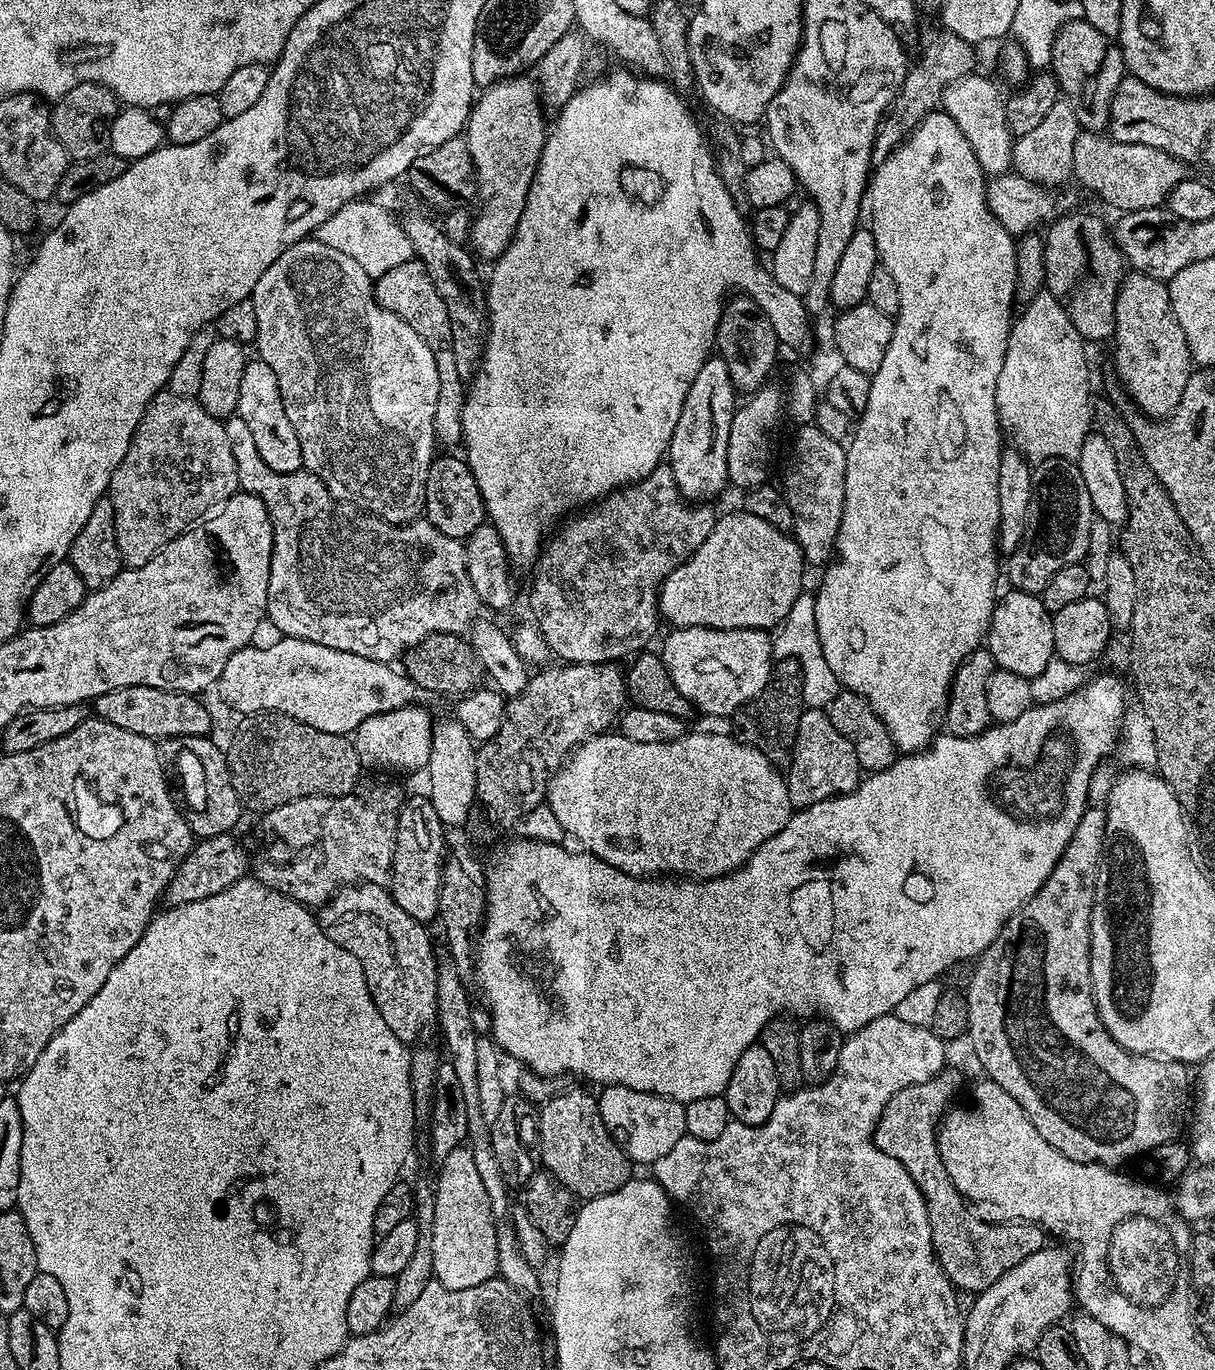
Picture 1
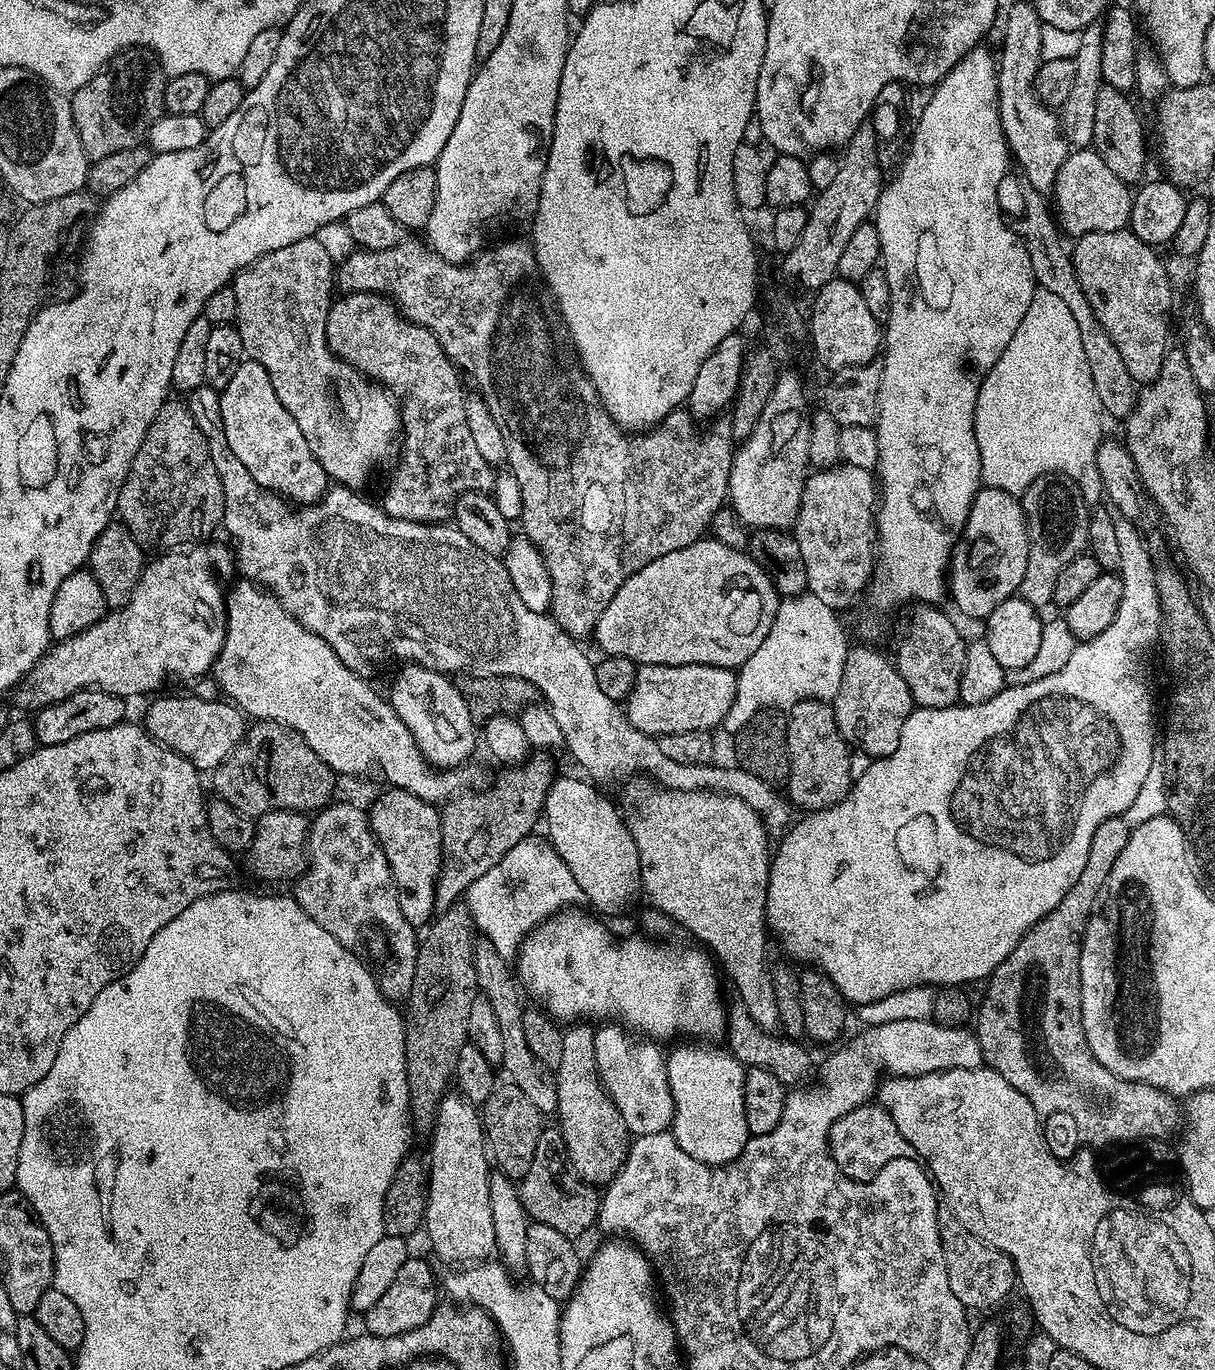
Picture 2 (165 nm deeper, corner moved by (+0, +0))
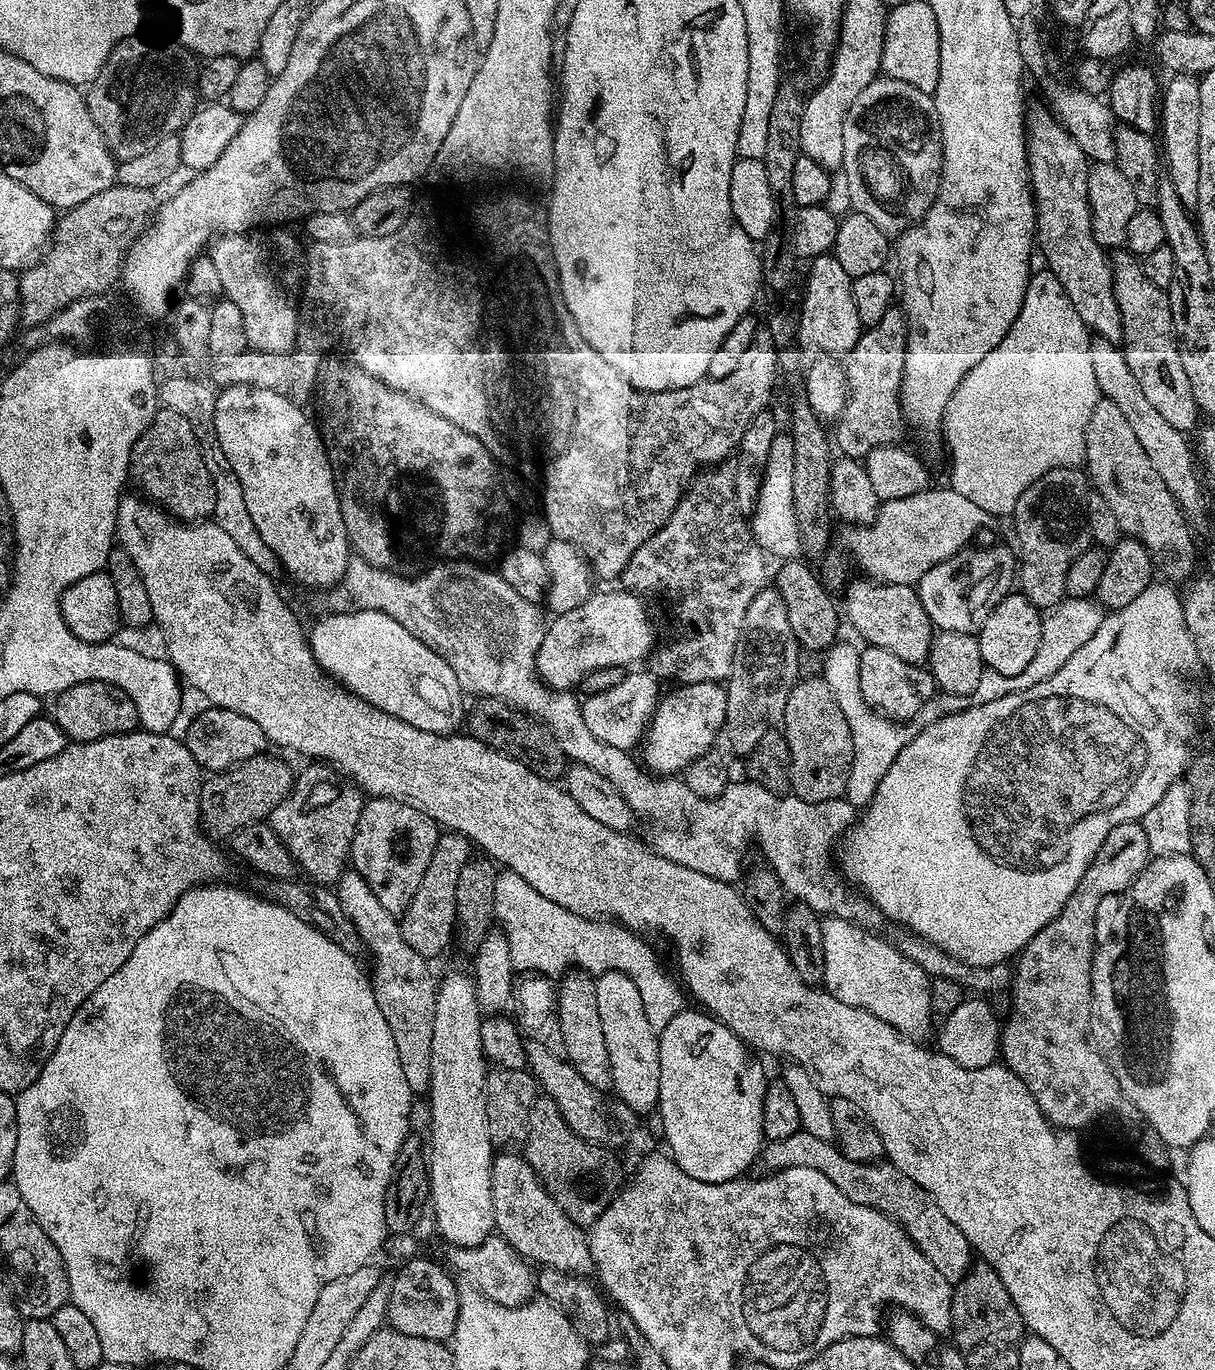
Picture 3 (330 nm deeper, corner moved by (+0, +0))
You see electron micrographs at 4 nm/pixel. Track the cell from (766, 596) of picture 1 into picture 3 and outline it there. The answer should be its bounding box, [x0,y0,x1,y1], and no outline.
[536,591,657,689]

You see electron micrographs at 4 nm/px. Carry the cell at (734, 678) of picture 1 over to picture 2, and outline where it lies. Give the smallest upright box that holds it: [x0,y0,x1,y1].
[626,664,737,737]

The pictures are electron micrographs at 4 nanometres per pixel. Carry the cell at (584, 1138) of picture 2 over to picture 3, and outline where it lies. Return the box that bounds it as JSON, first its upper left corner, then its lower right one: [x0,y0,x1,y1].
[557,970,612,1093]

